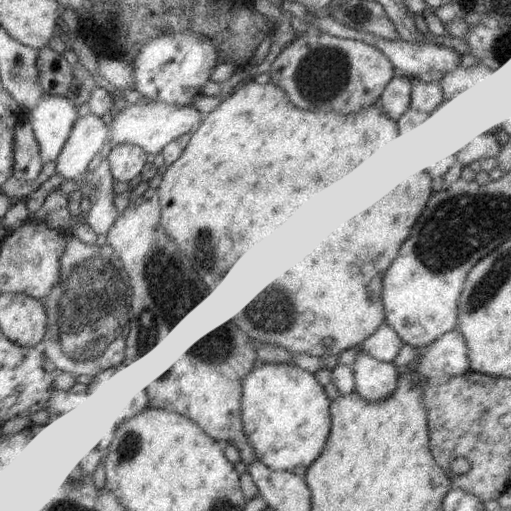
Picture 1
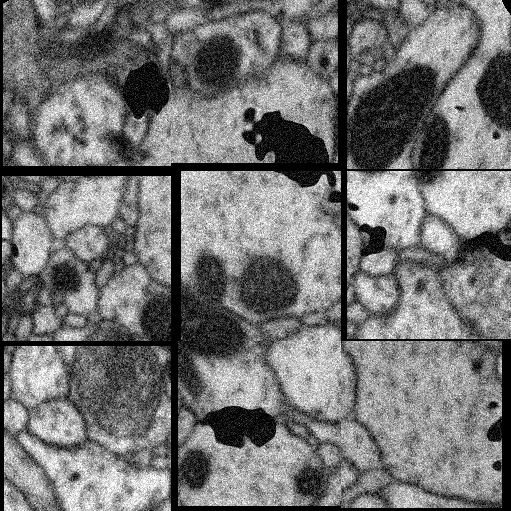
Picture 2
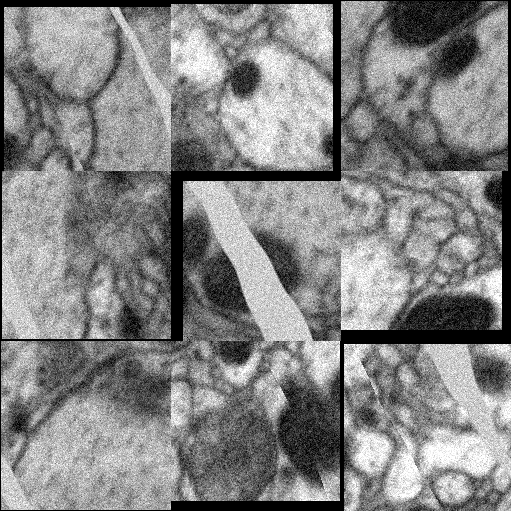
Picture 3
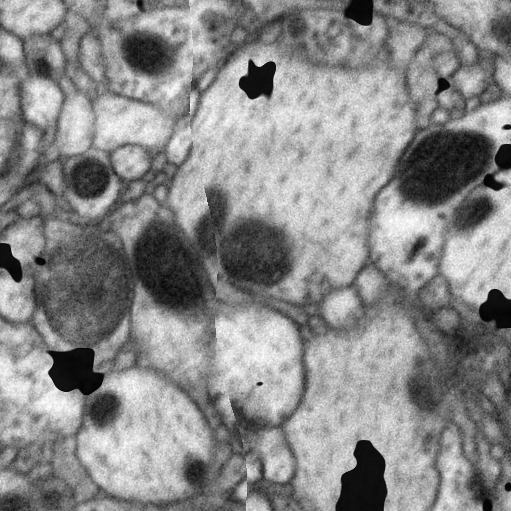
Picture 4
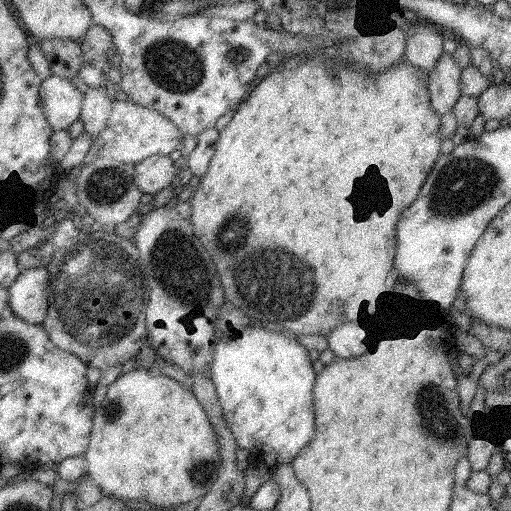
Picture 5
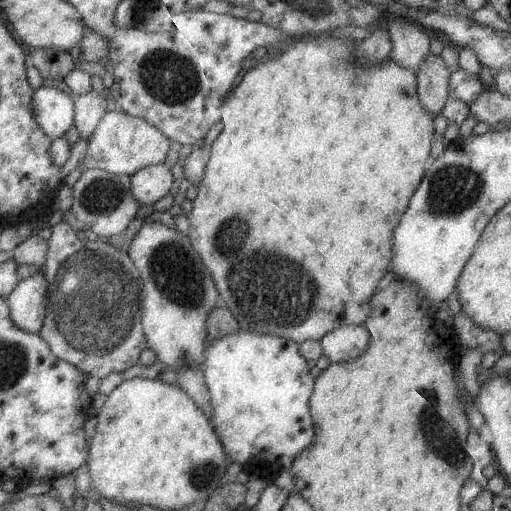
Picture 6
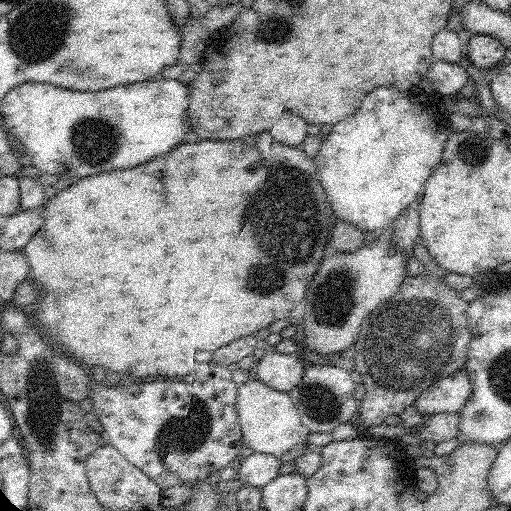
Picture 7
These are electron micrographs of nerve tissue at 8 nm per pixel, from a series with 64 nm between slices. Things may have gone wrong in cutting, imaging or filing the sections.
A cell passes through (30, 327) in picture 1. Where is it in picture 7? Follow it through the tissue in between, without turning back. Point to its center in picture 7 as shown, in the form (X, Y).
(448, 394)

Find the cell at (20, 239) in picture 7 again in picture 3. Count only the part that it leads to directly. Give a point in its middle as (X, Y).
(418, 252)

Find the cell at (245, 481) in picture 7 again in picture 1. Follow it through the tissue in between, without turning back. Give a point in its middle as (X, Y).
(88, 135)

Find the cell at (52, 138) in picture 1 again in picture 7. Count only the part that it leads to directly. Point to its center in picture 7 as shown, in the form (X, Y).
(283, 498)

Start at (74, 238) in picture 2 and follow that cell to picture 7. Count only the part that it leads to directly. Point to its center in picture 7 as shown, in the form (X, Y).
(282, 372)

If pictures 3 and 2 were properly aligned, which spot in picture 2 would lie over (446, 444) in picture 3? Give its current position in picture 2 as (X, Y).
(65, 207)

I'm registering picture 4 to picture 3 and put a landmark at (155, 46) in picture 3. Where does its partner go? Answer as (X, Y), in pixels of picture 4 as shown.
(337, 372)

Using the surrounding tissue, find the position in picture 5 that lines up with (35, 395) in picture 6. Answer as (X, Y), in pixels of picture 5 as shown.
(37, 383)

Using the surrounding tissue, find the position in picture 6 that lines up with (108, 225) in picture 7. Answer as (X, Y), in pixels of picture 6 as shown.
(379, 145)

